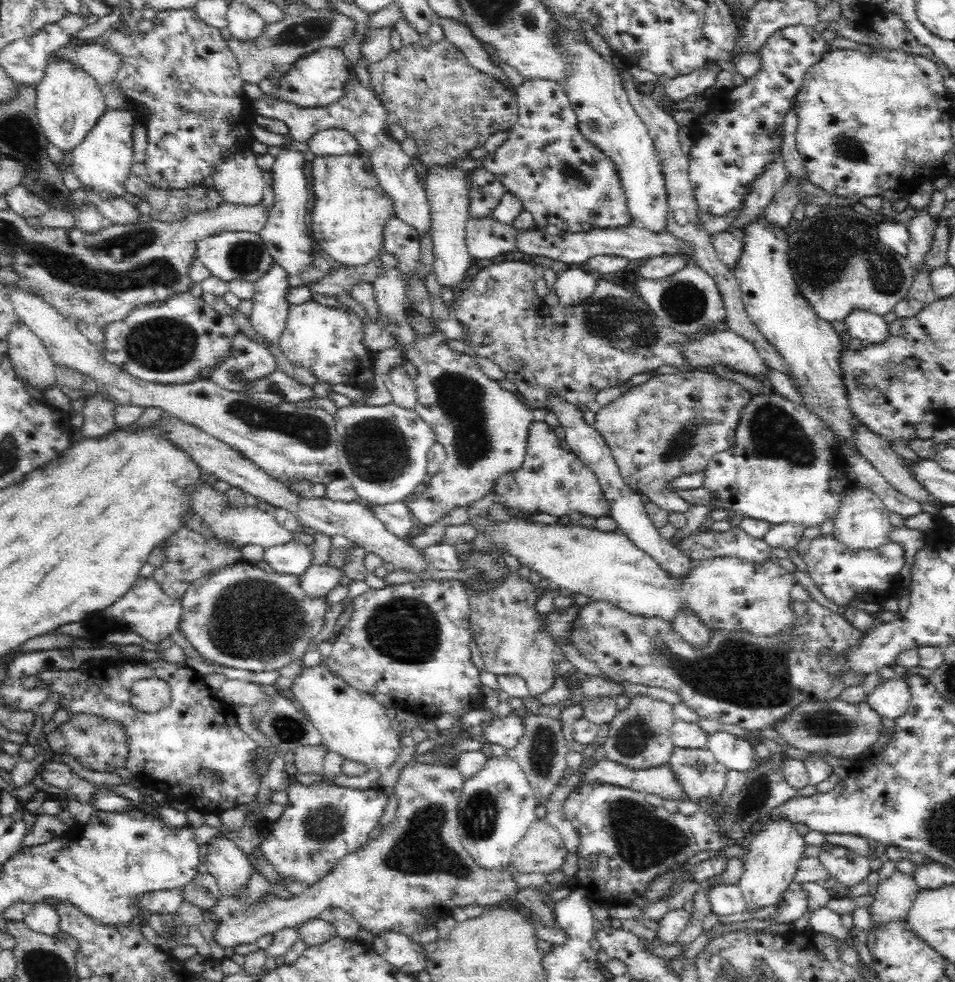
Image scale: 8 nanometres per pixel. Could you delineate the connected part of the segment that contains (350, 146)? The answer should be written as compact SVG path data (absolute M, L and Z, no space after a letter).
M341 128L322 130L314 134L307 147L316 157L360 153L360 141Z

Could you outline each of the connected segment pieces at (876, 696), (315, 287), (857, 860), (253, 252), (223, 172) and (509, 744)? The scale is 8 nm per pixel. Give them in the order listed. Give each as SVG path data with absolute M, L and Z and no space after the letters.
M896 676L878 686L865 700L880 717L897 719L910 706L910 685L904 677Z
M378 252L368 264L362 266L331 267L323 278L310 284L310 290L326 296L348 292L349 286L355 282L372 282L382 268L382 253Z
M826 842L820 848L818 859L826 869L827 874L832 879L835 879L837 885L840 884L840 886L852 887L868 880L873 875L870 869L871 860L867 856L858 855L851 849L846 849L842 846Z
M224 231L201 240L196 249L196 256L211 276L227 282L238 279L254 283L273 266L272 255L259 233Z
M251 149L238 152L217 166L208 183L222 195L224 203L256 206L263 200L264 176Z
M513 710L498 720L492 721L483 730L483 736L491 744L500 744L508 753L518 744L518 740L526 734L523 711Z

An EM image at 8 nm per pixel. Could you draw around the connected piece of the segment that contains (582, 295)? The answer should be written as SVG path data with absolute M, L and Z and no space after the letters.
M568 266L557 274L554 286L558 305L562 308L574 308L594 294L597 280L580 266Z

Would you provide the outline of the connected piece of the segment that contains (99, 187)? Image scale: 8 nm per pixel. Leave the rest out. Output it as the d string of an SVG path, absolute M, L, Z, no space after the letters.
M106 108L106 112L98 118L97 125L86 134L84 142L72 150L70 171L78 176L81 188L87 193L95 193L104 200L126 196L126 180L135 163L132 148L132 132L135 124L136 119L130 110Z

